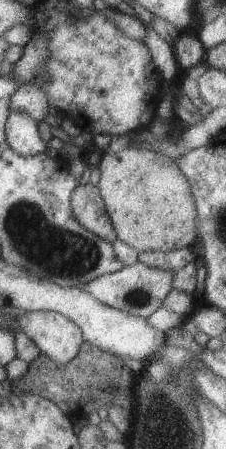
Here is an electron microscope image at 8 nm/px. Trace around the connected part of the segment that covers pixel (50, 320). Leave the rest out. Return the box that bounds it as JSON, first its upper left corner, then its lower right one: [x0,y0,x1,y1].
[16,311,84,364]

